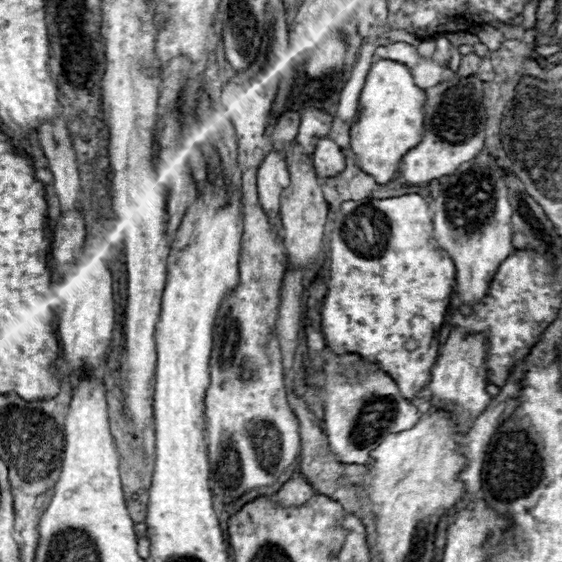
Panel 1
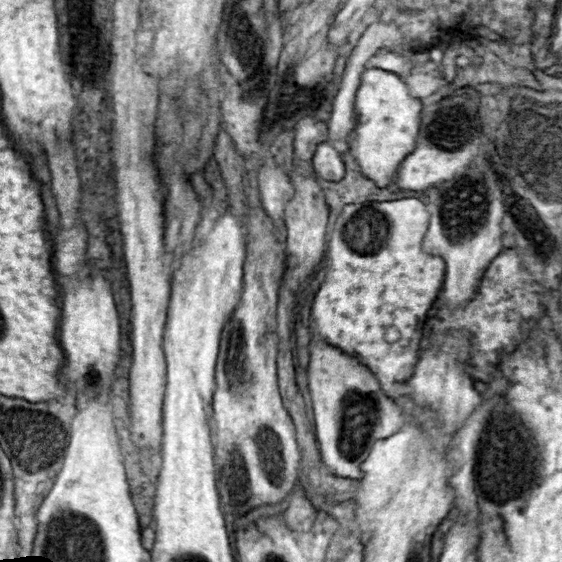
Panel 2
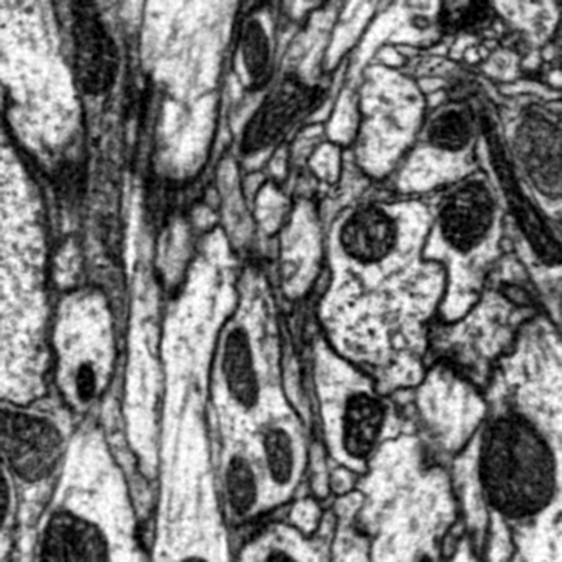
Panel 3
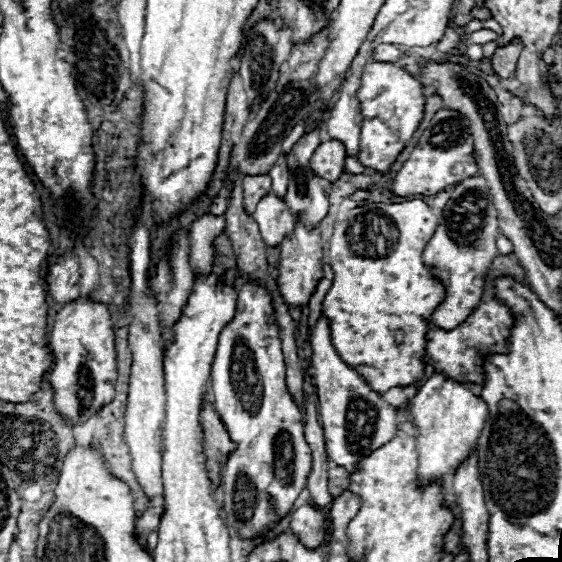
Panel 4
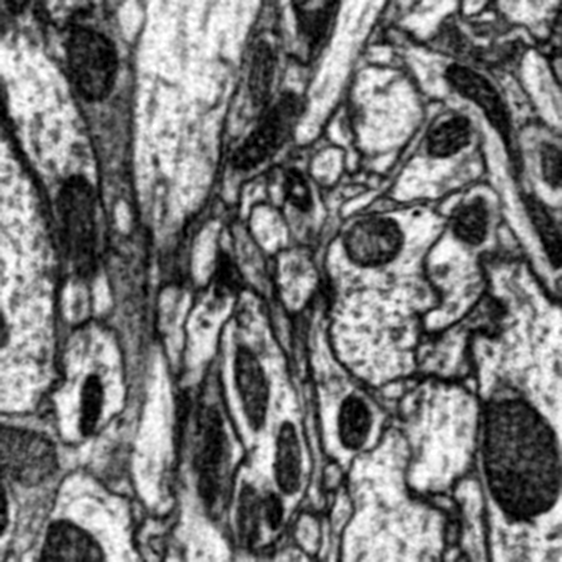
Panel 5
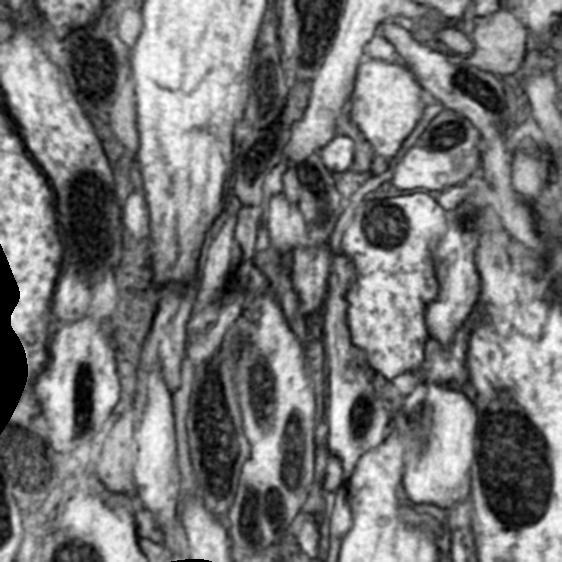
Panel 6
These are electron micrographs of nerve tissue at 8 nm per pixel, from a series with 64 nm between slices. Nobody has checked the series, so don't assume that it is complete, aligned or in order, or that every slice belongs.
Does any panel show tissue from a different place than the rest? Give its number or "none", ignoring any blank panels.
none

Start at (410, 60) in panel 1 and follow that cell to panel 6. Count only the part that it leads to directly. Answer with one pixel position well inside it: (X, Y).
(378, 48)

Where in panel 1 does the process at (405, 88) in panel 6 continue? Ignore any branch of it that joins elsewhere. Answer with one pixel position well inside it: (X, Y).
(390, 117)

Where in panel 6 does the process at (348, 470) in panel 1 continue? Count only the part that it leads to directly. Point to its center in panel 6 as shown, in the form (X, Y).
(333, 466)

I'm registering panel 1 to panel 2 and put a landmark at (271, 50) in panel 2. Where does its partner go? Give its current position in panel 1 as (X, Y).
(277, 49)

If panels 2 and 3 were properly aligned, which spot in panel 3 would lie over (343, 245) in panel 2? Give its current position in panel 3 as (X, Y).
(340, 251)

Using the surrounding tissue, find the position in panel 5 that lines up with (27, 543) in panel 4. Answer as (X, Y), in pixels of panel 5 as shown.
(22, 546)

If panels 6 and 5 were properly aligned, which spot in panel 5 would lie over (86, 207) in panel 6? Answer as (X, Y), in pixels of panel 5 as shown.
(75, 211)

